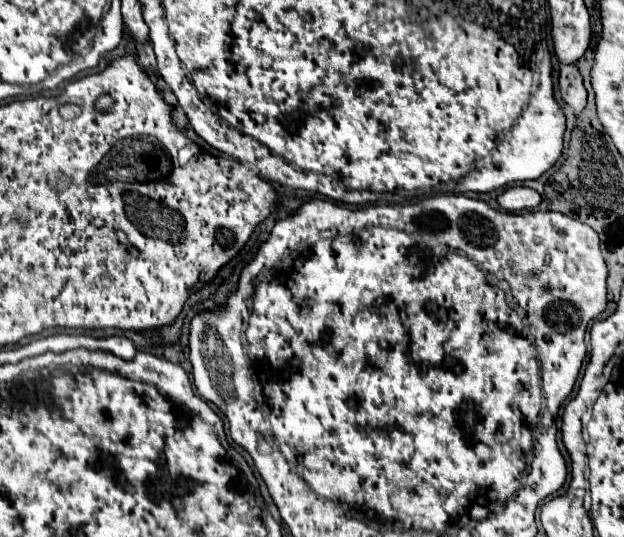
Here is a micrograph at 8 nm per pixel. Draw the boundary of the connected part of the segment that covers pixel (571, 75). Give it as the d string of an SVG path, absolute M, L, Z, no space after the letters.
M574 64L560 66L560 96L562 100L572 106L574 114L578 116L586 106L586 90L582 84L582 76Z

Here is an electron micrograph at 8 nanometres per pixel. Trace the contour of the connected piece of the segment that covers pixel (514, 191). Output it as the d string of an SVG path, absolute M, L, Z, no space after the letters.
M514 186L504 190L498 196L498 206L506 212L520 212L526 208L536 208L540 204L540 194L536 190L530 188L522 188L522 186Z

